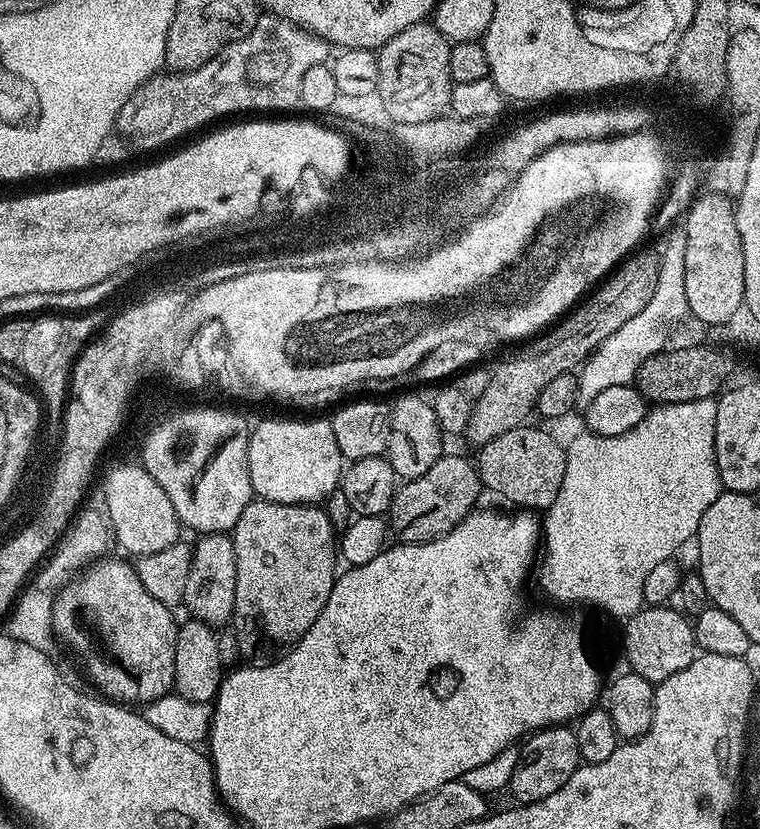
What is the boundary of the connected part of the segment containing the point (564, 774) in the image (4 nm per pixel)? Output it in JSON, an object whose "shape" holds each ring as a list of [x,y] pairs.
{"shape":[[[571,727],[541,728],[533,731],[524,742],[524,749],[519,749],[516,765],[507,786],[507,791],[512,792],[513,798],[516,799],[513,801],[520,806],[533,804],[542,798],[550,798],[554,790],[562,790],[562,786],[570,782],[570,774],[574,774],[574,770],[582,763],[578,754],[578,738]]]}

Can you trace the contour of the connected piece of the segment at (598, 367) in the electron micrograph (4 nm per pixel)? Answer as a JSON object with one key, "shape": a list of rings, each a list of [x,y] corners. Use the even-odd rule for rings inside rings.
{"shape":[[[676,230],[672,233],[677,238],[676,250],[670,251],[666,257],[660,258],[658,282],[650,302],[634,318],[630,318],[630,321],[626,322],[621,329],[616,330],[614,334],[606,338],[606,342],[600,344],[599,349],[592,353],[581,367],[577,381],[577,395],[581,401],[592,400],[609,386],[631,383],[637,377],[640,367],[649,358],[669,347],[668,339],[672,336],[672,327],[683,316],[689,315],[686,286],[682,279],[684,259],[686,258],[686,238],[683,231]]]}

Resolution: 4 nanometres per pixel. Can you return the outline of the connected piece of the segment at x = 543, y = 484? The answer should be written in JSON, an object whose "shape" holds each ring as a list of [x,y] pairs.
{"shape":[[[524,427],[511,428],[506,430],[506,434],[498,434],[498,438],[486,442],[479,449],[478,471],[483,487],[516,504],[512,506],[546,510],[554,498],[558,498],[558,490],[562,490],[568,454],[565,445],[560,445],[550,433],[540,428]]]}

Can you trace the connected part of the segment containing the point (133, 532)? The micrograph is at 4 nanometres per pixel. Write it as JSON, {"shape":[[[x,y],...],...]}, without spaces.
{"shape":[[[139,463],[120,464],[105,478],[104,500],[108,503],[106,515],[115,543],[133,552],[133,557],[166,550],[166,546],[181,539],[182,525],[174,506],[170,506],[170,498],[166,498],[166,490],[162,490],[162,486],[158,486],[158,482],[154,482],[151,474]]]}

